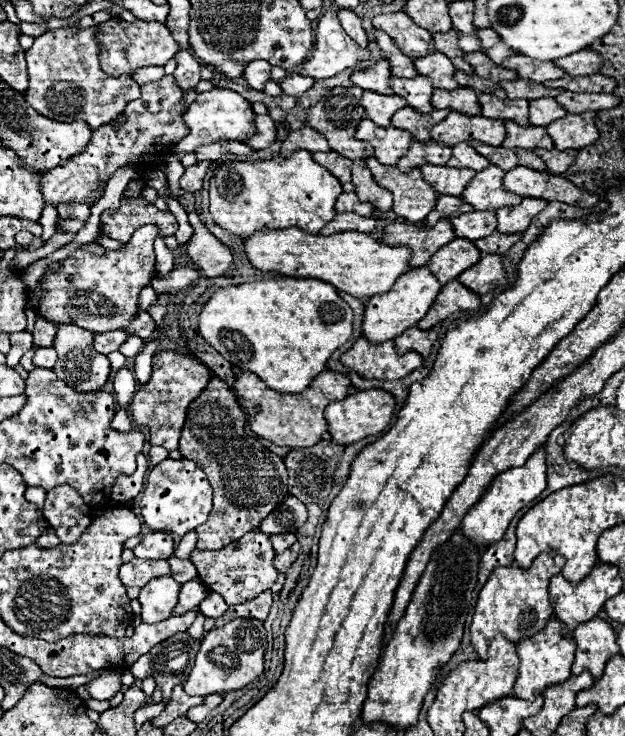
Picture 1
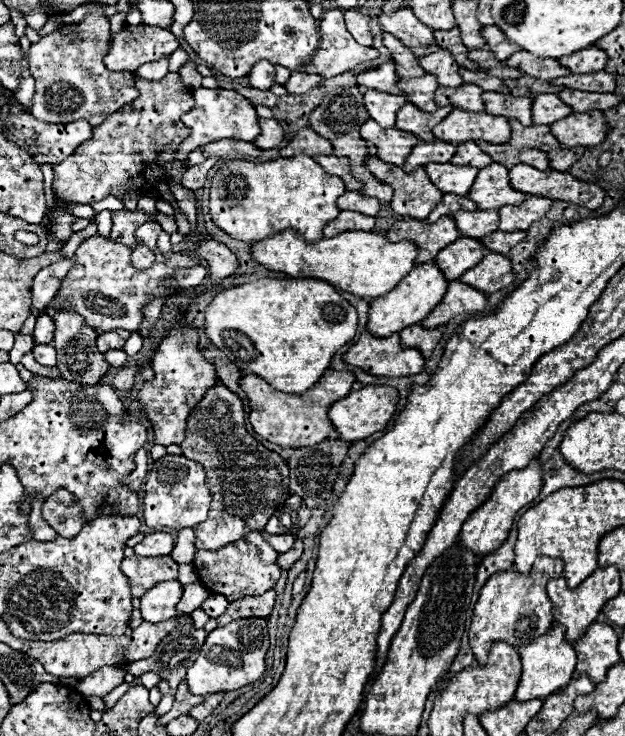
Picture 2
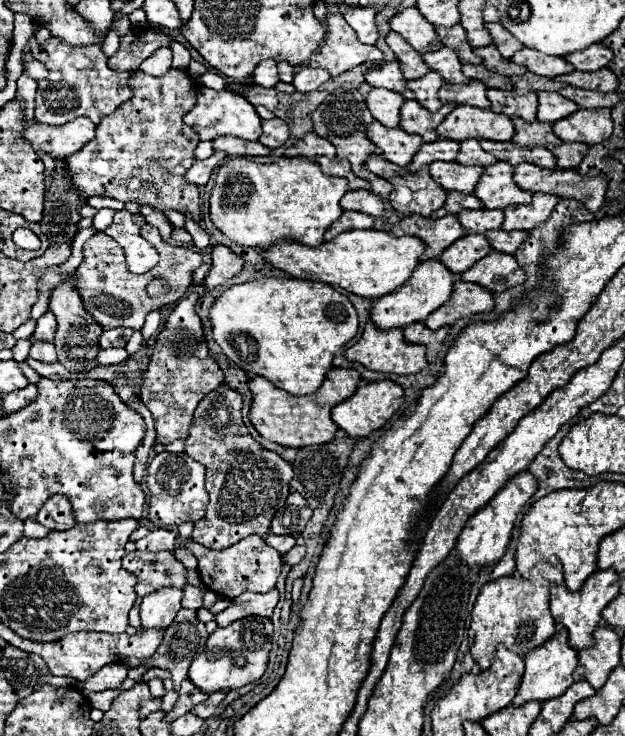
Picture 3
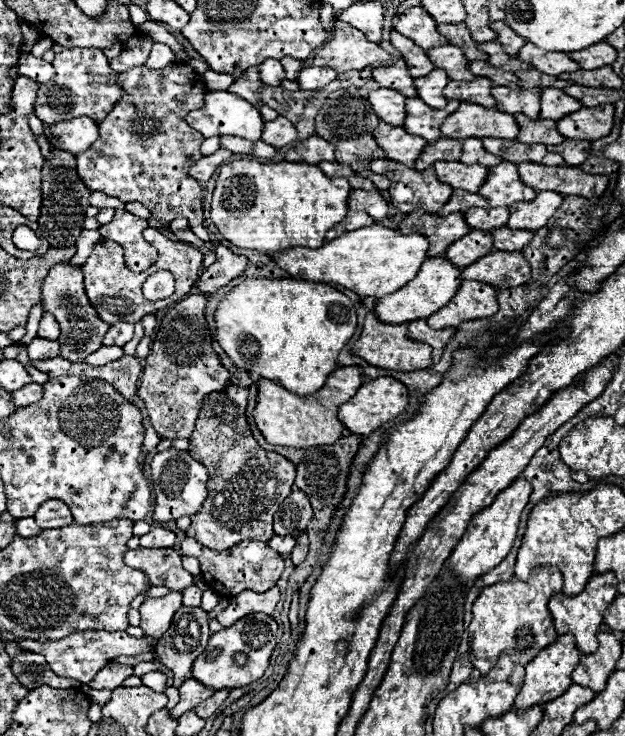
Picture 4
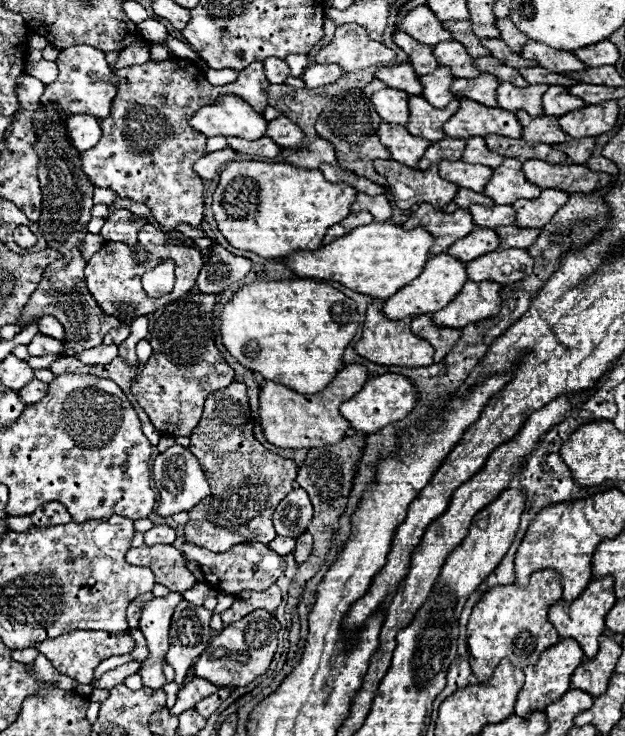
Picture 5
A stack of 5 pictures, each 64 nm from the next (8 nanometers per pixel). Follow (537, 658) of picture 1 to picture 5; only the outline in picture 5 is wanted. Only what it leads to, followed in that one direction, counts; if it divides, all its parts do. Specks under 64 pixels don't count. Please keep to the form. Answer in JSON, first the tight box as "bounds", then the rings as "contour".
{"bounds":[516,640,584,718],"contour":[[[560,640],[552,648],[544,650],[540,660],[534,666],[528,666],[524,670],[526,684],[520,690],[520,696],[516,700],[516,714],[524,718],[524,716],[528,716],[532,712],[544,710],[548,704],[552,704],[554,700],[562,698],[570,690],[570,676],[578,668],[582,658],[584,658],[584,654],[580,652],[580,646],[576,644],[576,640]]]}

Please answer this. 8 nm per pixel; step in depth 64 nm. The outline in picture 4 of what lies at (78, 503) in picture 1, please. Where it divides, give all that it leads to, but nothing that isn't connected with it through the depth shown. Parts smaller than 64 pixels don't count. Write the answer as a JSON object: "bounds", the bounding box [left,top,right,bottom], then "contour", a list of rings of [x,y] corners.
{"bounds":[34,500,74,530],"contour":[[[46,500],[38,508],[34,520],[44,530],[46,528],[64,528],[64,526],[68,526],[68,524],[74,522],[74,518],[70,514],[70,508],[62,500]]]}

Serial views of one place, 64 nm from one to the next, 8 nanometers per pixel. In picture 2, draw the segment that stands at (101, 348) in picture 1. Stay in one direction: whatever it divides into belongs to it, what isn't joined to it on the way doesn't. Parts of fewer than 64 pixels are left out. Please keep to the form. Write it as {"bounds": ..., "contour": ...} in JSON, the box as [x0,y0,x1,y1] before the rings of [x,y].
{"bounds":[96,330,130,354],"contour":[[[112,330],[112,332],[102,332],[96,340],[98,352],[106,354],[108,350],[120,350],[124,346],[124,342],[130,338],[130,330]]]}

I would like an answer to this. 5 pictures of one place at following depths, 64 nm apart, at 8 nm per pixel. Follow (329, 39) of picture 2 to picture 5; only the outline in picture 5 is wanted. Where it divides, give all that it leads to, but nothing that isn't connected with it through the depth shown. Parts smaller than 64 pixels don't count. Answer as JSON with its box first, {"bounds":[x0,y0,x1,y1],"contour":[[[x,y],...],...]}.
{"bounds":[314,24,396,72],"contour":[[[358,24],[336,26],[332,42],[314,56],[316,64],[338,64],[344,72],[364,70],[368,66],[382,66],[394,60],[396,54],[382,42],[370,40]]]}

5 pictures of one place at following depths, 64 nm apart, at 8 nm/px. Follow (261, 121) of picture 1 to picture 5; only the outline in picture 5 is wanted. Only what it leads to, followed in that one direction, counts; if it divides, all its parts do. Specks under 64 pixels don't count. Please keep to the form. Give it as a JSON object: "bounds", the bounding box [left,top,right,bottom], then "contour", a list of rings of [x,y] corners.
{"bounds":[264,116,302,148],"contour":[[[278,116],[278,118],[270,120],[268,122],[268,130],[266,130],[264,136],[272,138],[282,148],[298,146],[302,142],[300,128],[296,128],[296,124],[292,124],[292,120],[288,120],[286,116]]]}

